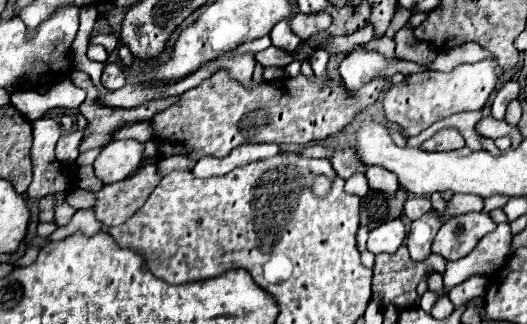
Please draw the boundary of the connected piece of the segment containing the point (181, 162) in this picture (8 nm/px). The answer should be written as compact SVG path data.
M167 156L167 158L159 158L157 166L159 166L159 174L167 176L173 170L191 170L195 166L195 160L187 156Z

